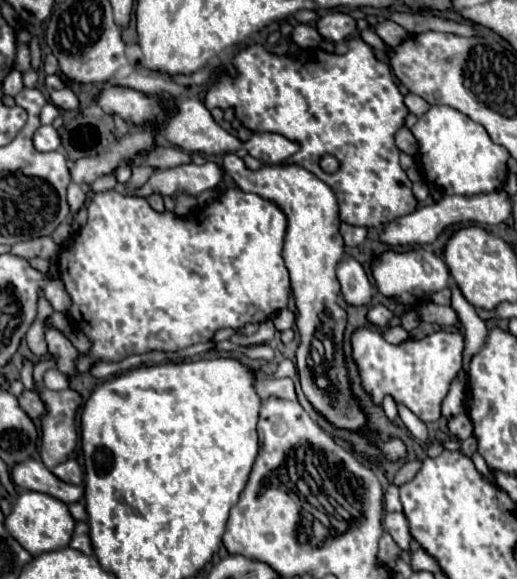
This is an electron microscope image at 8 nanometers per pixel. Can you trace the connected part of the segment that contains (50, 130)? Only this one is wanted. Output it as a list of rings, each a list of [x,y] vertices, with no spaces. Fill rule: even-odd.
[[[39,126],[39,130],[33,136],[33,144],[39,152],[51,152],[51,150],[59,150],[61,140],[53,126]]]

